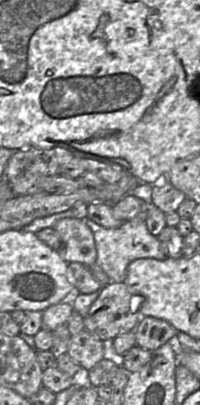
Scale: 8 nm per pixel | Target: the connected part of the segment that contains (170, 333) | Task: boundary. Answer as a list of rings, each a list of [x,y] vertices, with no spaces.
[[[141,317],[135,327],[136,345],[154,351],[169,341],[175,341],[178,330],[169,322],[155,317]]]

